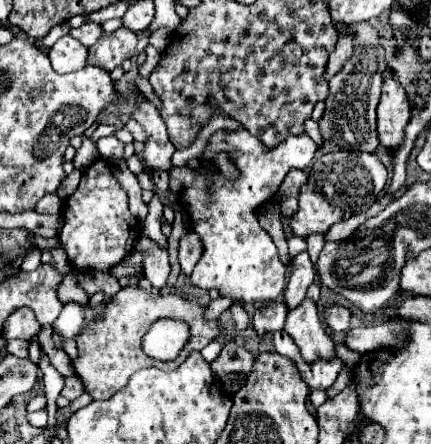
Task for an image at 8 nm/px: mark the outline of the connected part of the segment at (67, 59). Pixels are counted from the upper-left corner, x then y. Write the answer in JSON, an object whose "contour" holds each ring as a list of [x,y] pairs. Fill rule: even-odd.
{"contour":[[[66,34],[66,36],[58,38],[58,42],[50,48],[48,56],[50,56],[52,68],[58,74],[68,74],[68,72],[76,72],[86,66],[88,48],[80,42],[76,42],[76,38],[72,38],[70,34]]]}

